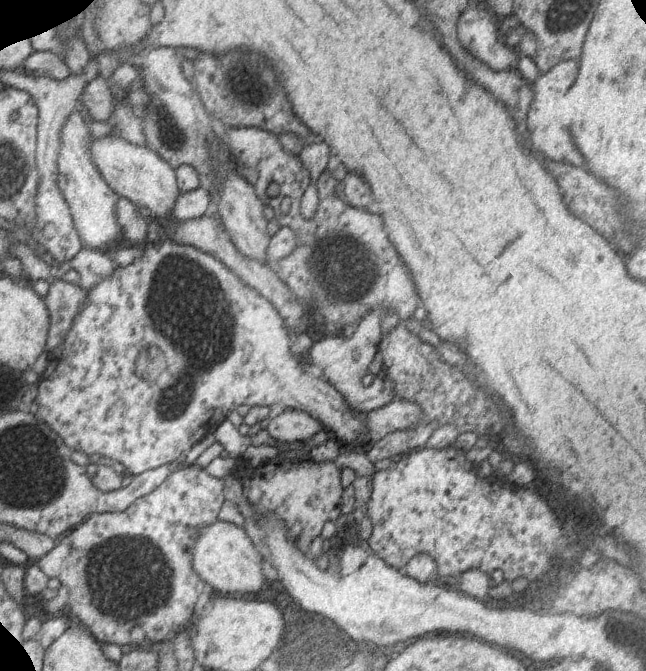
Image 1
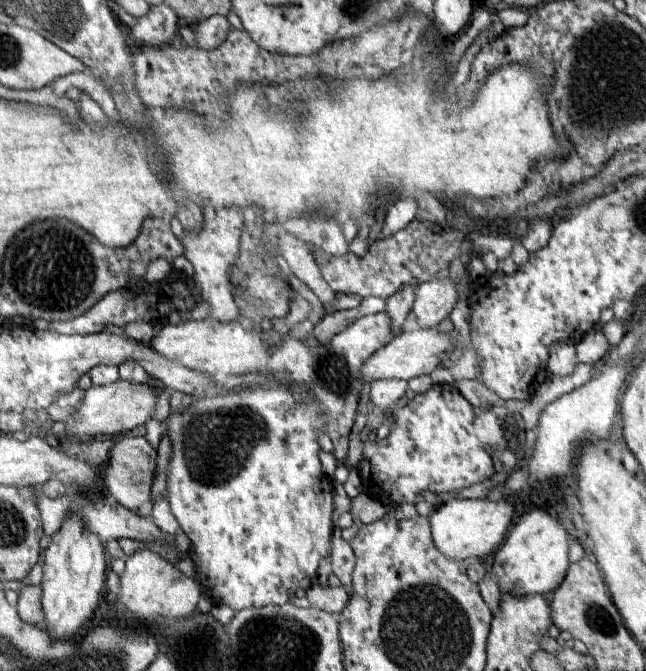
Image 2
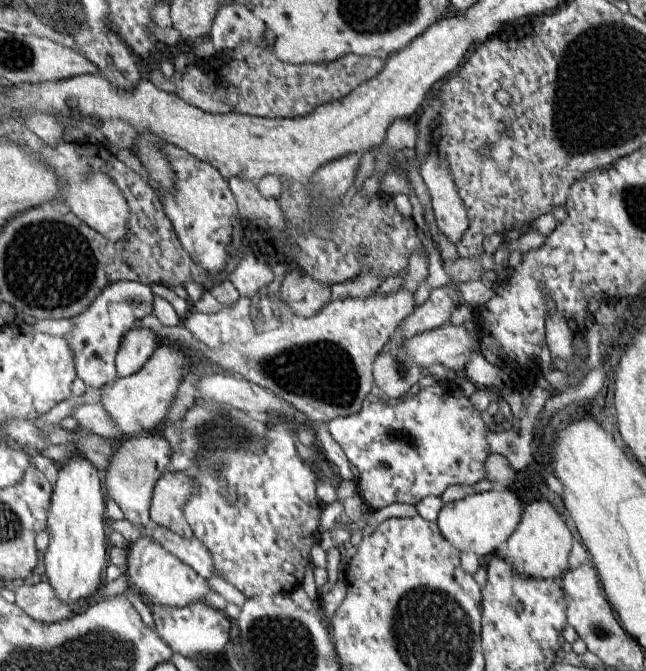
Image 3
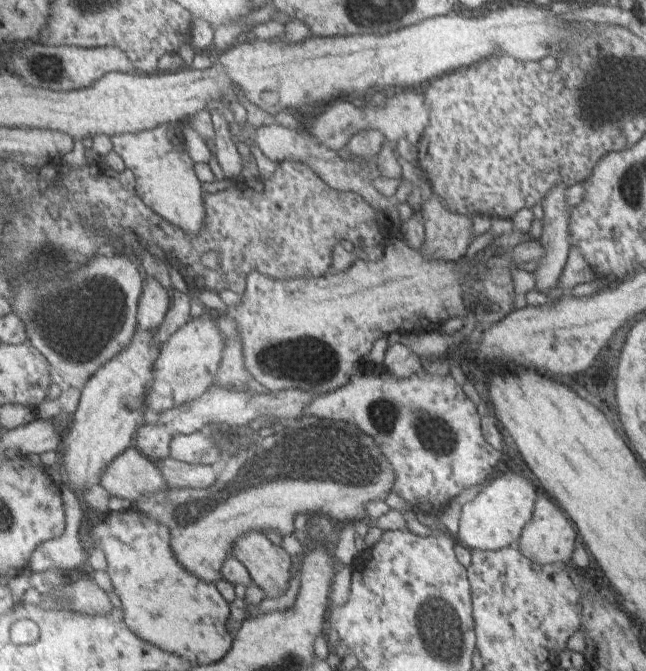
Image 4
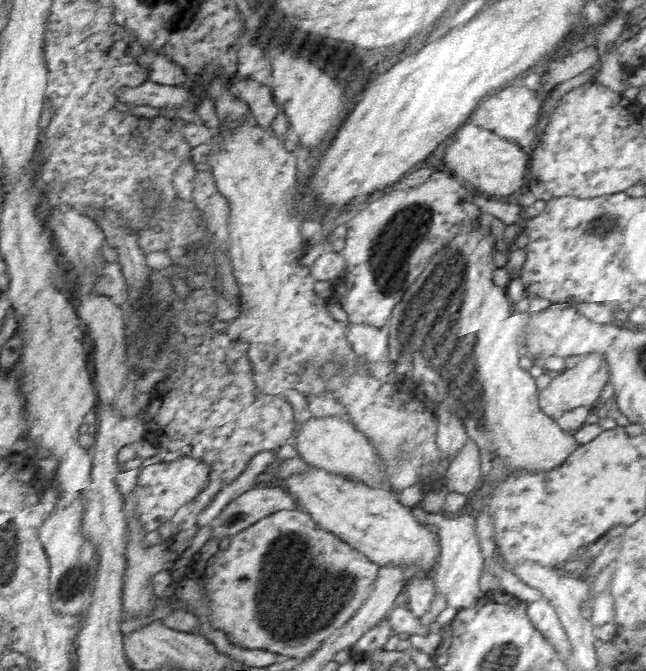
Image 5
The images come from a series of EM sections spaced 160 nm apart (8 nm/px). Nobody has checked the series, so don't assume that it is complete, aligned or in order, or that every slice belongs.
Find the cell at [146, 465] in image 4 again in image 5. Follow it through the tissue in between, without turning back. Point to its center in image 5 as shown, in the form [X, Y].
[457, 576]

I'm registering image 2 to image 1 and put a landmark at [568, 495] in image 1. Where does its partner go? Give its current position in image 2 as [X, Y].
[574, 209]

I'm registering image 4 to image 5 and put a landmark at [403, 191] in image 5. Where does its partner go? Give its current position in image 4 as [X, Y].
[473, 423]

